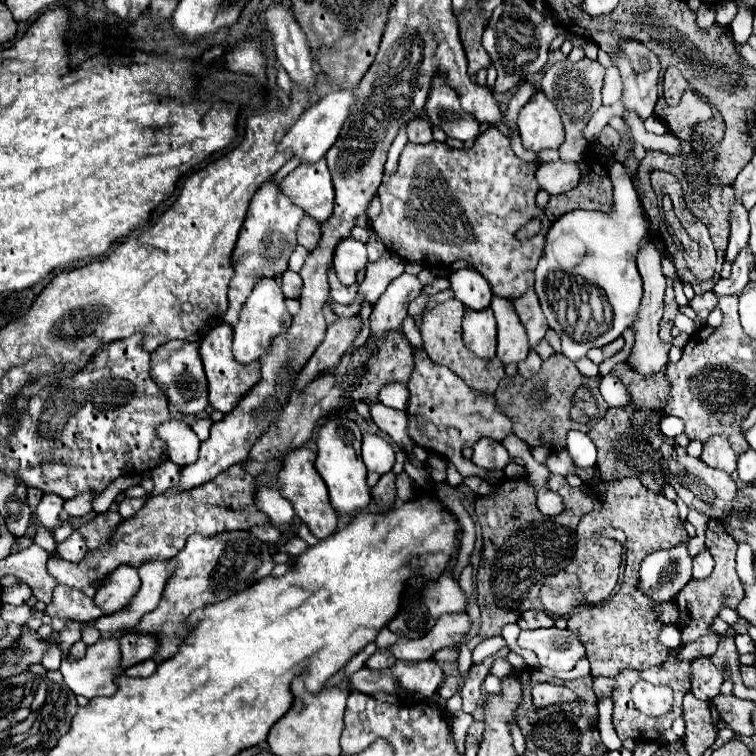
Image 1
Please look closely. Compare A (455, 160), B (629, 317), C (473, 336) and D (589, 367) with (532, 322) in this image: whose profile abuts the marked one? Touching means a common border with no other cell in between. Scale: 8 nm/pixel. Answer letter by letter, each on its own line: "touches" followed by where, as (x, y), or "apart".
A: touches (521, 294)
B: touches (541, 307)
C: apart
D: apart

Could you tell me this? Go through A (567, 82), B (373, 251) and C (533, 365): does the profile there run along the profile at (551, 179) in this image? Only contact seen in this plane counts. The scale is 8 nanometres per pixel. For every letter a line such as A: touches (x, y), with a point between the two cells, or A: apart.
A: touches (569, 160)
B: apart
C: apart

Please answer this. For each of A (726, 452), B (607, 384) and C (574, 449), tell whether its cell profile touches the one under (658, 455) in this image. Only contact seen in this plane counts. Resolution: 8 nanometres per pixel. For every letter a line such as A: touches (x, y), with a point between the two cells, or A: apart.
A: touches (713, 466)
B: touches (624, 388)
C: touches (594, 446)

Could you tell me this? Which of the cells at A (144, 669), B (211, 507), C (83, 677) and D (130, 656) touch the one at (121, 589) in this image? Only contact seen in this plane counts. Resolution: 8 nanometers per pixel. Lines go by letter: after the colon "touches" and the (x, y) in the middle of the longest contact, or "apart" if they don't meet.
A: apart
B: touches (116, 568)
C: apart
D: apart

